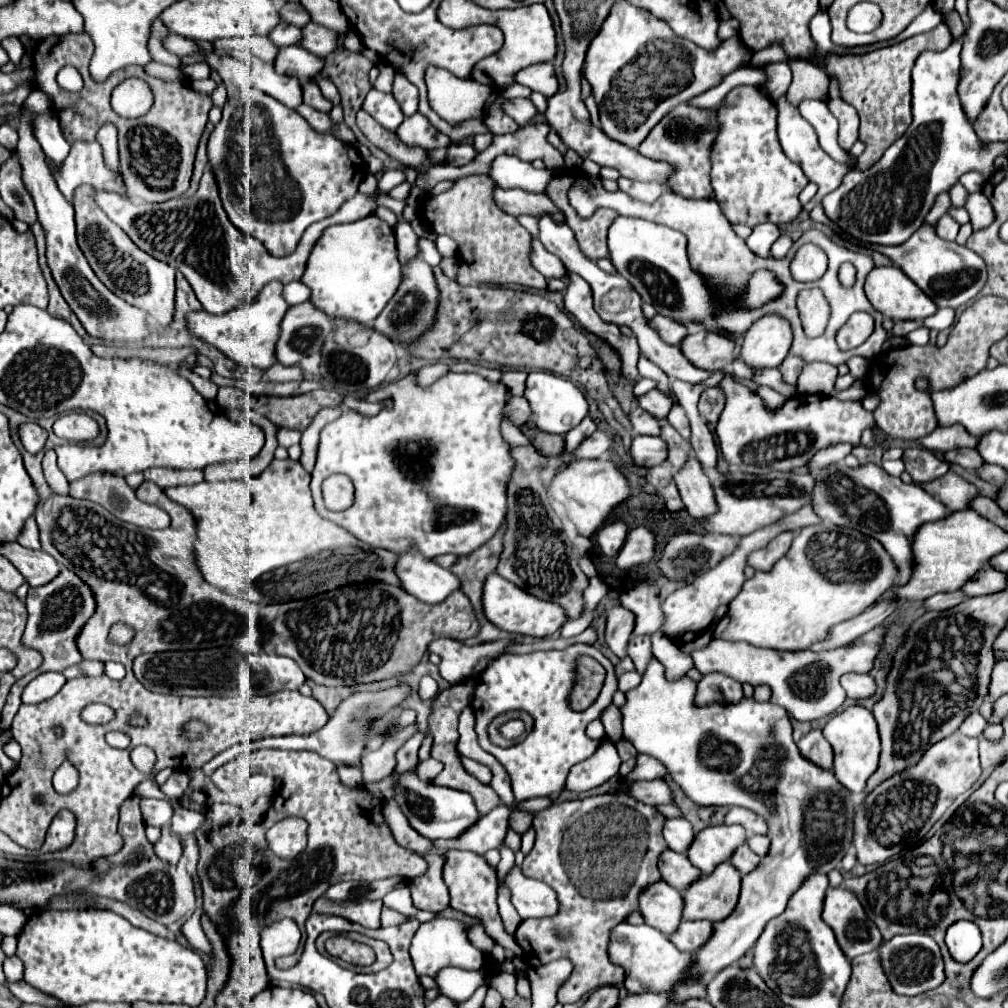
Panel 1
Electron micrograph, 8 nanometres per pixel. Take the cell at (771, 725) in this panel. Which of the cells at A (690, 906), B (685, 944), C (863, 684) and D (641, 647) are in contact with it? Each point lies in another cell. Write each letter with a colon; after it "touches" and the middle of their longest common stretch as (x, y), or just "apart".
A: touches (735, 905)
B: touches (706, 940)
C: apart
D: touches (646, 665)

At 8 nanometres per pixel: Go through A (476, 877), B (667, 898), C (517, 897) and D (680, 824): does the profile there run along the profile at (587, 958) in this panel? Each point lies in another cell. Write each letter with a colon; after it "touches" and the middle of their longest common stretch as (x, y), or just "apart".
A: touches (518, 945)
B: touches (643, 890)
C: touches (550, 887)
D: touches (662, 834)

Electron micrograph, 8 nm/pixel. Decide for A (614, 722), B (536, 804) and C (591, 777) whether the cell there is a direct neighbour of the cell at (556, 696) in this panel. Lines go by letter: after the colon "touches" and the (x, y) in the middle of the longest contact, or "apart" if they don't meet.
A: touches (604, 710)
B: touches (533, 797)
C: touches (578, 762)

